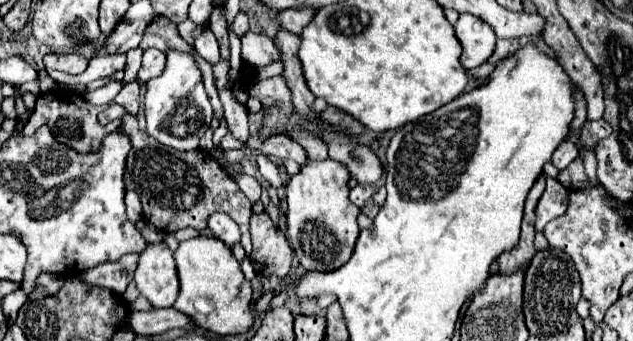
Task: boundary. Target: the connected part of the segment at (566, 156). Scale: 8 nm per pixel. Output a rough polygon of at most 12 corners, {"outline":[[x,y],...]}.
{"outline":[[569,140],[561,142],[551,162],[563,170],[577,158],[577,148]]}

